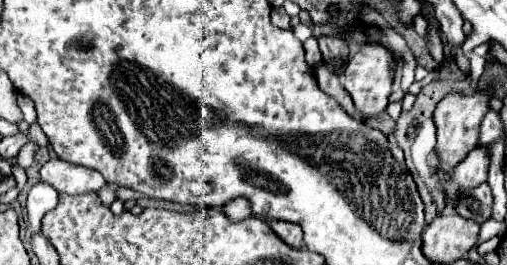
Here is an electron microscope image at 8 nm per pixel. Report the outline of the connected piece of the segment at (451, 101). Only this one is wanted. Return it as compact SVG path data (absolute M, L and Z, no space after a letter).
M473 92L473 94L447 94L433 112L433 122L437 128L437 144L435 152L439 158L439 168L451 172L475 146L479 138L481 118L489 112L489 94L487 92Z

